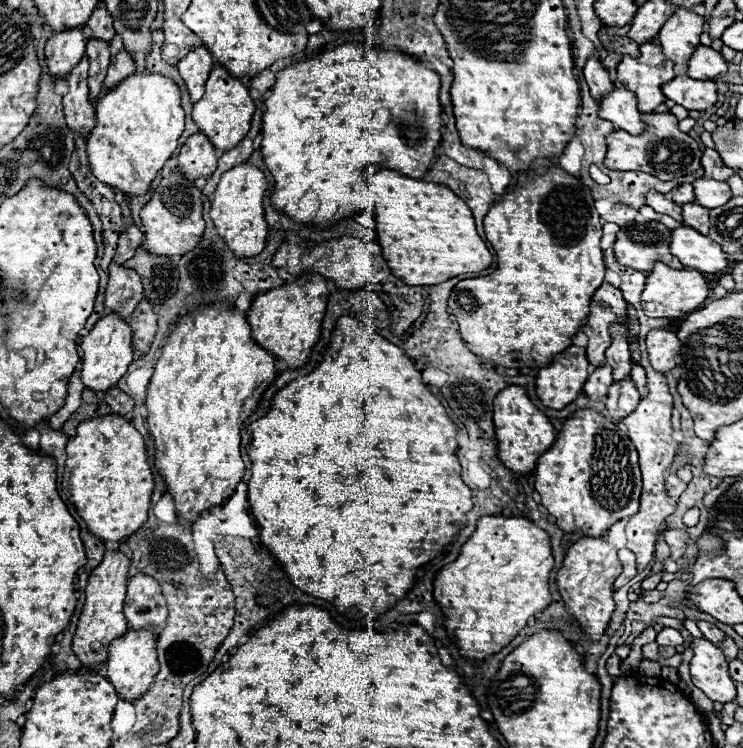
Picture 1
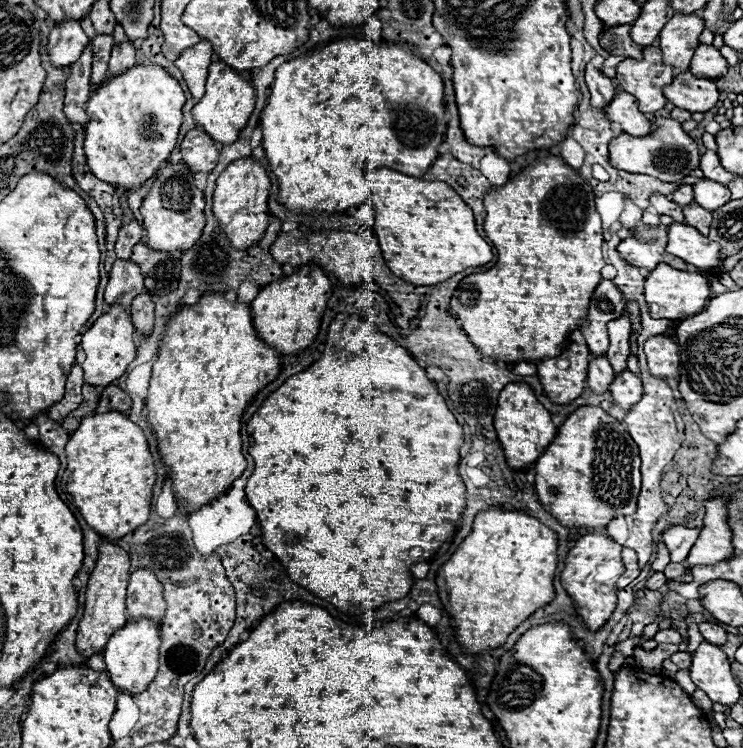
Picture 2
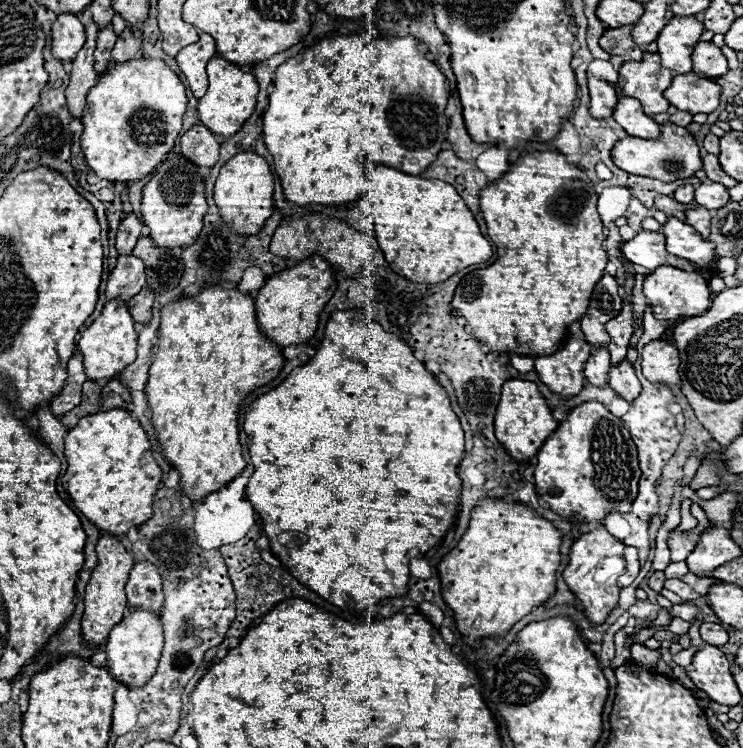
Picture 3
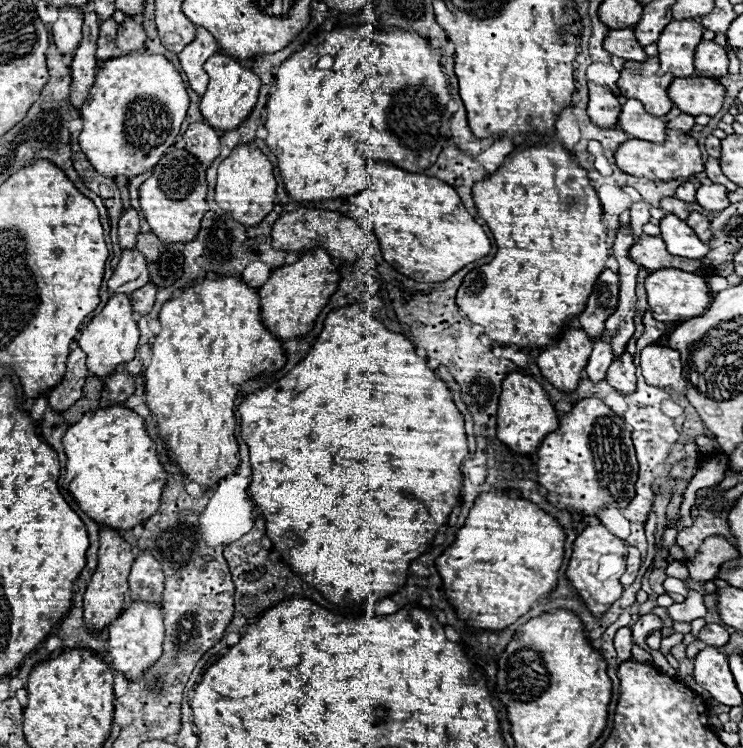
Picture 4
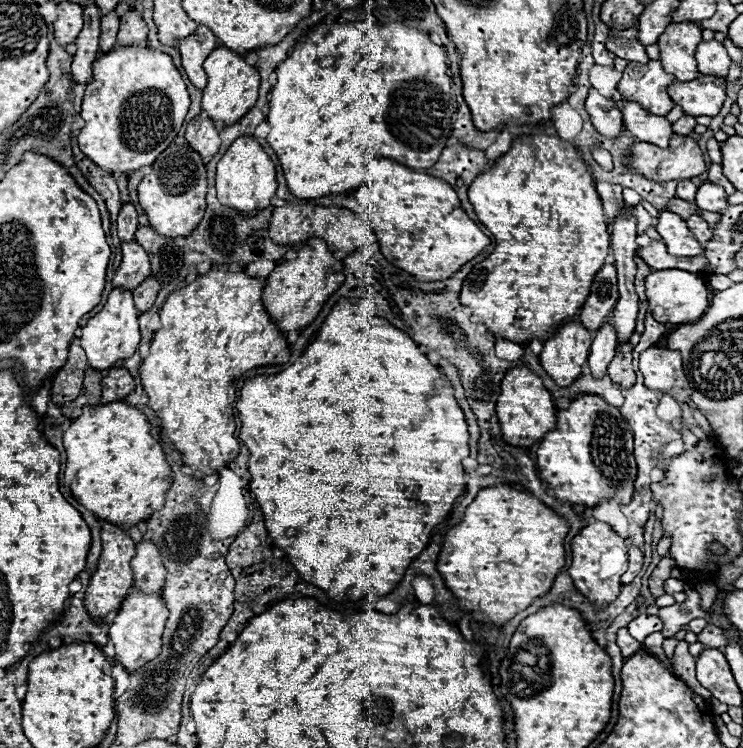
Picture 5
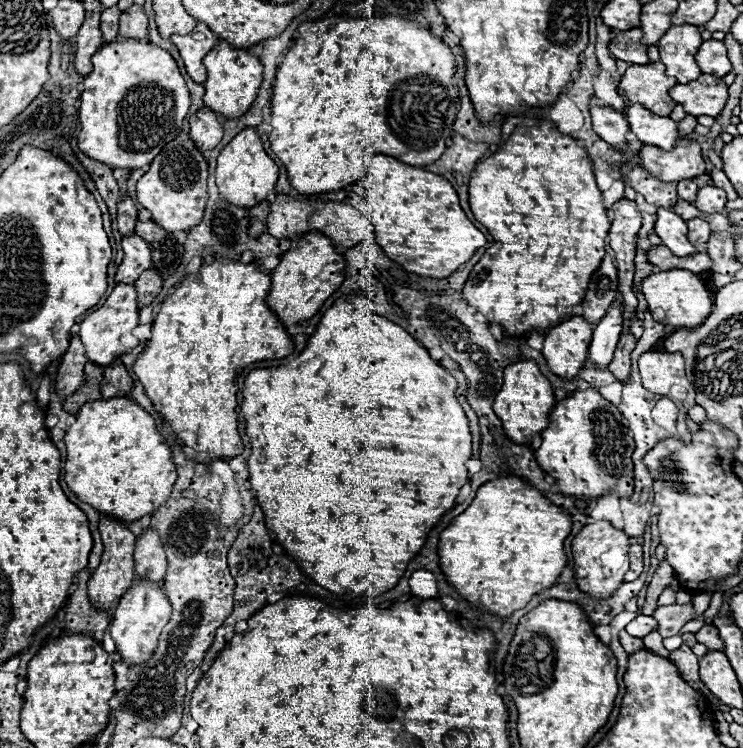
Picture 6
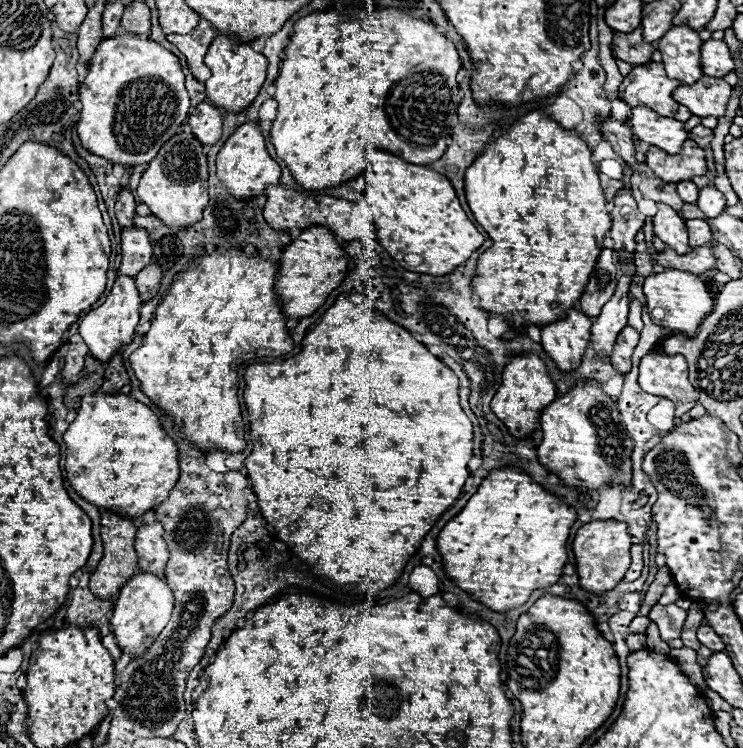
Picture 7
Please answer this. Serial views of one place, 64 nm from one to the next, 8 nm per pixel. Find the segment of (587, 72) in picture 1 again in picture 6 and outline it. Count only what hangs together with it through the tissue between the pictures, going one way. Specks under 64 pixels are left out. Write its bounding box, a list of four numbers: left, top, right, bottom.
[590,96,630,148]

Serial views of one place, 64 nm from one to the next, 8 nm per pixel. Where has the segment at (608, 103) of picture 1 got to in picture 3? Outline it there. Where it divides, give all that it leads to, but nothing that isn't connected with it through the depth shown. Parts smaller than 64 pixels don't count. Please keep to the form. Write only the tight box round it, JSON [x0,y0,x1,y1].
[614,96,660,138]

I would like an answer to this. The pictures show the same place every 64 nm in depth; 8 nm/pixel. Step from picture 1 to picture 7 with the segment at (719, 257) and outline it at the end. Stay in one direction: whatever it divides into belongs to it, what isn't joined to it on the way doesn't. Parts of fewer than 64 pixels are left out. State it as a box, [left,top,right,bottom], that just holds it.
[654,204,690,254]

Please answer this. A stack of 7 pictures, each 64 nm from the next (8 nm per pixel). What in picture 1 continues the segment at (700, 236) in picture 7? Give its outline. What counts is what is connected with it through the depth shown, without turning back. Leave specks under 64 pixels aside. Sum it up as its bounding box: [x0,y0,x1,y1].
[682,204,708,234]

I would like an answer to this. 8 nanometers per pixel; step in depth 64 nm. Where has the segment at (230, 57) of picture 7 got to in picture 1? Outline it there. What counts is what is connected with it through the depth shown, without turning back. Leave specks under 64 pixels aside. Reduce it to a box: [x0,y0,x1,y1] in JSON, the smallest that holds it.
[192,66,254,152]

